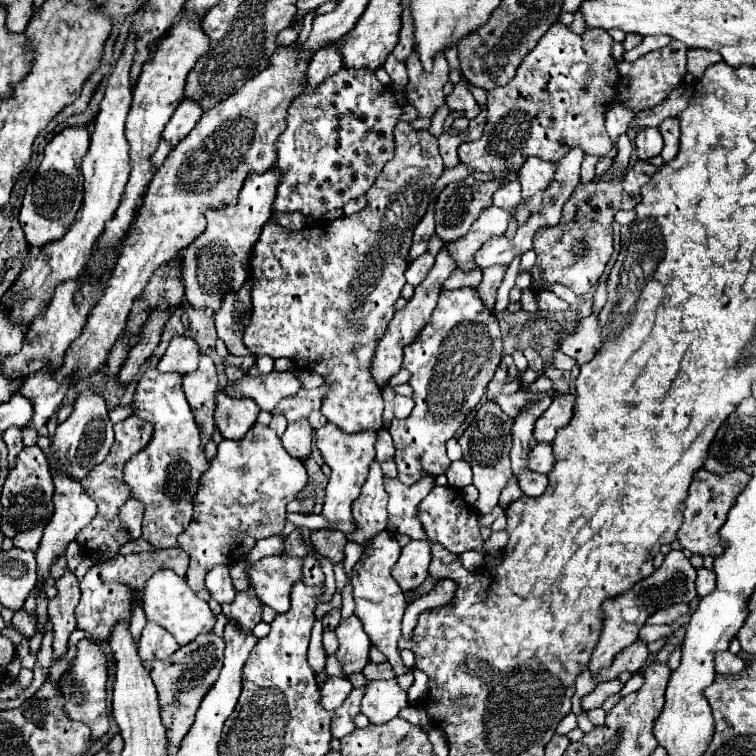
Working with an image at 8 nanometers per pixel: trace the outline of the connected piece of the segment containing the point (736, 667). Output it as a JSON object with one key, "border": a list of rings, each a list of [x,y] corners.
{"border":[[[731,652],[715,654],[715,670],[721,676],[739,676],[745,670],[745,662]]]}

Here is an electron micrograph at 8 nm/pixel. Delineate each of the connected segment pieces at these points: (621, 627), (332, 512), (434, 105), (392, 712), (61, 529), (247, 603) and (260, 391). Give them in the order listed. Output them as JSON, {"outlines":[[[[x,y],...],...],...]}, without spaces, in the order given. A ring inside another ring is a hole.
{"outlines":[[[[671,550],[665,556],[661,568],[657,568],[651,576],[637,582],[631,590],[615,596],[611,600],[605,600],[601,604],[603,606],[603,628],[601,628],[599,642],[591,654],[591,662],[589,662],[591,674],[601,670],[603,666],[609,666],[617,652],[631,646],[637,640],[641,626],[645,624],[645,620],[651,614],[655,614],[657,610],[663,610],[667,606],[673,606],[673,604],[681,604],[681,602],[691,604],[695,600],[695,596],[697,596],[697,592],[695,592],[695,568],[683,556],[683,552]]],[[[325,424],[323,428],[319,428],[315,432],[315,438],[317,438],[317,446],[319,446],[321,454],[323,454],[325,464],[329,464],[329,468],[331,468],[331,476],[329,476],[321,516],[327,522],[351,522],[351,518],[353,518],[351,506],[359,498],[361,486],[363,486],[365,478],[367,478],[369,462],[375,458],[373,444],[377,440],[377,434],[375,432],[343,434],[343,430],[339,430],[335,424]]],[[[413,50],[407,58],[407,72],[409,72],[409,84],[407,84],[407,100],[419,110],[419,116],[431,118],[437,108],[445,102],[443,86],[449,80],[449,64],[445,60],[445,54],[437,54],[433,60],[433,70],[425,72],[417,52]]],[[[396,679],[371,680],[361,700],[361,712],[371,724],[385,724],[408,706],[408,694],[397,686]]],[[[51,468],[51,474],[53,474],[53,484],[55,484],[55,494],[53,494],[53,504],[55,504],[55,512],[53,512],[53,518],[51,522],[45,526],[45,534],[41,538],[41,544],[35,552],[35,558],[37,558],[37,570],[43,574],[43,578],[47,578],[49,574],[49,566],[53,562],[55,556],[63,554],[65,552],[65,546],[75,540],[77,532],[87,526],[93,516],[97,514],[97,504],[93,502],[93,498],[85,492],[85,488],[81,486],[79,480],[67,476],[67,474],[61,474],[57,468]]],[[[247,588],[247,590],[239,590],[235,600],[229,602],[229,604],[221,604],[223,608],[223,614],[231,620],[237,620],[237,624],[251,632],[253,626],[257,622],[261,622],[261,600],[255,596],[255,590],[253,588]]],[[[271,372],[267,376],[245,376],[233,386],[227,386],[225,390],[233,394],[233,398],[253,398],[261,410],[273,412],[281,398],[295,396],[303,384],[297,376],[291,372]]]]}

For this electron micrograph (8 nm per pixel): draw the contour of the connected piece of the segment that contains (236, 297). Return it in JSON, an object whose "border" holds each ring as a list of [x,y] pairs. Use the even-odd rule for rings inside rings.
{"border":[[[247,278],[239,290],[231,290],[223,296],[221,308],[215,312],[217,336],[225,342],[229,354],[251,356],[251,350],[243,344],[243,330],[251,320],[251,288],[253,282]]]}

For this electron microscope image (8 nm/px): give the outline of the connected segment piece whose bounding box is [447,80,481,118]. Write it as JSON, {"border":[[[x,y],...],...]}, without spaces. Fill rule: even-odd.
{"border":[[[461,80],[459,84],[455,84],[453,92],[447,96],[447,104],[449,104],[451,110],[463,110],[467,118],[475,118],[481,112],[479,104],[473,98],[473,94],[469,90],[469,84],[465,80]]]}

